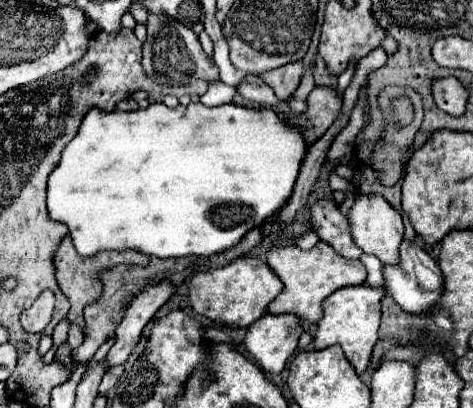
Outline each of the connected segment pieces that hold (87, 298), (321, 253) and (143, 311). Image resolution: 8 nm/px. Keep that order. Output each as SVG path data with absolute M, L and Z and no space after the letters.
M66 235L58 247L58 251L54 253L54 267L56 267L56 281L58 281L58 287L62 289L62 293L70 299L70 311L66 315L66 319L70 323L78 323L78 325L84 325L84 317L82 317L82 309L96 301L100 291L102 291L102 283L100 283L100 273L104 269L110 269L118 263L138 263L138 265L146 265L148 263L148 257L142 255L140 251L134 251L134 249L124 249L124 251L102 251L102 253L96 253L94 257L80 257L72 245L72 237Z
M318 241L312 249L300 247L278 247L268 251L268 265L270 269L282 279L284 289L282 293L270 303L270 313L296 313L298 317L318 323L322 319L322 301L332 295L334 291L350 285L366 283L366 267L360 261L346 259L324 241Z
M162 281L158 285L148 285L138 297L134 297L134 301L130 303L122 323L116 329L114 345L110 347L110 351L108 351L106 359L104 359L106 369L112 369L114 365L120 365L120 363L124 363L128 359L130 351L140 341L144 325L170 299L170 295L174 291L176 289L168 281Z

